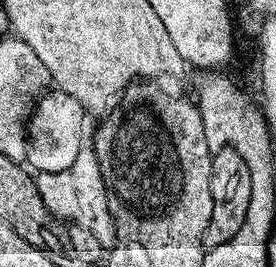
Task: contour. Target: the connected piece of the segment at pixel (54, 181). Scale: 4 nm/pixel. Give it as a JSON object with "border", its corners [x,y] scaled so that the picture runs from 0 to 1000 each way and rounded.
{"border":[[[301,558],[275,603],[246,618],[246,633],[217,633],[203,648],[149,644],[130,682],[167,787],[199,824],[243,820],[243,839],[297,839],[304,858],[355,888],[373,918],[413,910],[413,816],[399,794],[399,749],[370,674],[362,603],[348,603],[337,558]]]}

